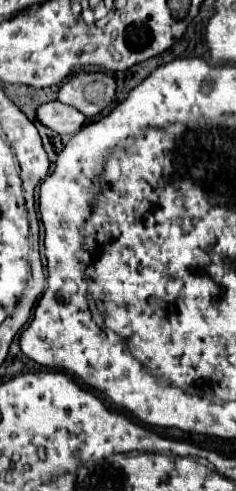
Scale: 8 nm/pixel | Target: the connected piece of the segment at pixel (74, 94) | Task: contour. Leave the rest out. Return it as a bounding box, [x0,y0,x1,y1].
[59,72,117,118]

